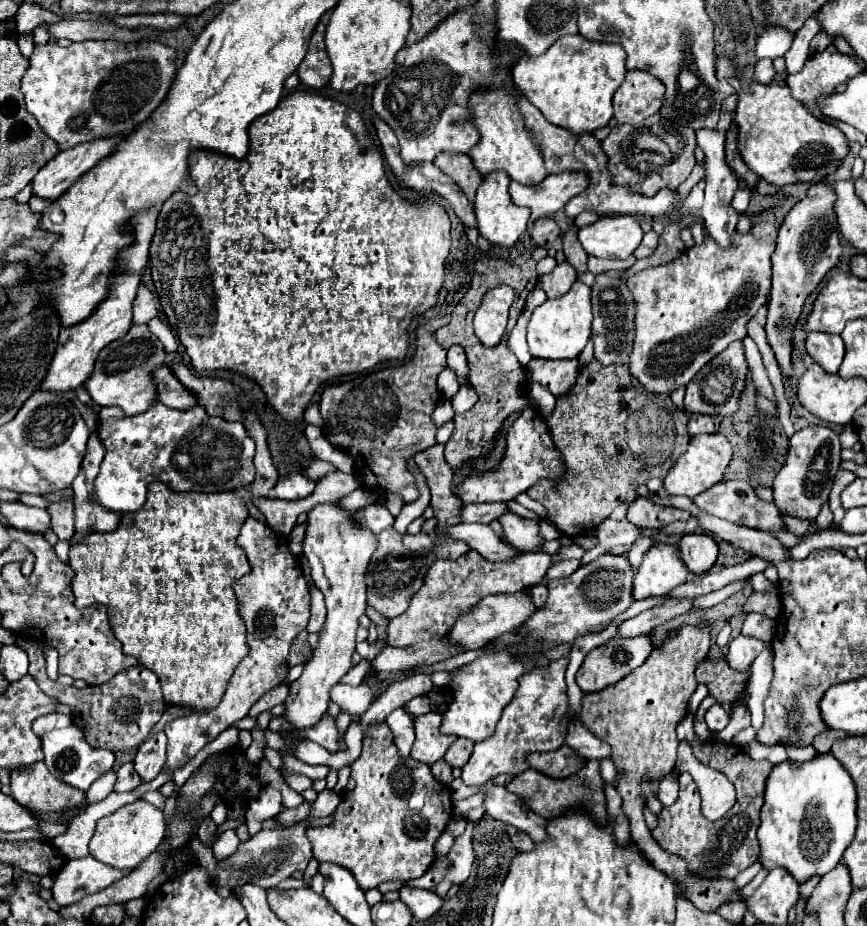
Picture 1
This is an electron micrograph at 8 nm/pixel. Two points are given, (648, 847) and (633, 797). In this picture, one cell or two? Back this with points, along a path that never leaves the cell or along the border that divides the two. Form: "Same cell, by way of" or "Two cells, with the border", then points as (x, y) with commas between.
Same cell, by way of (633, 822)

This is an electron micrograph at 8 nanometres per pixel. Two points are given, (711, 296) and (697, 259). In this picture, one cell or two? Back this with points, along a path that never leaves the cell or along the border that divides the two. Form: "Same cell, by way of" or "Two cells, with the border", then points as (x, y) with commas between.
Same cell, by way of (705, 277)

